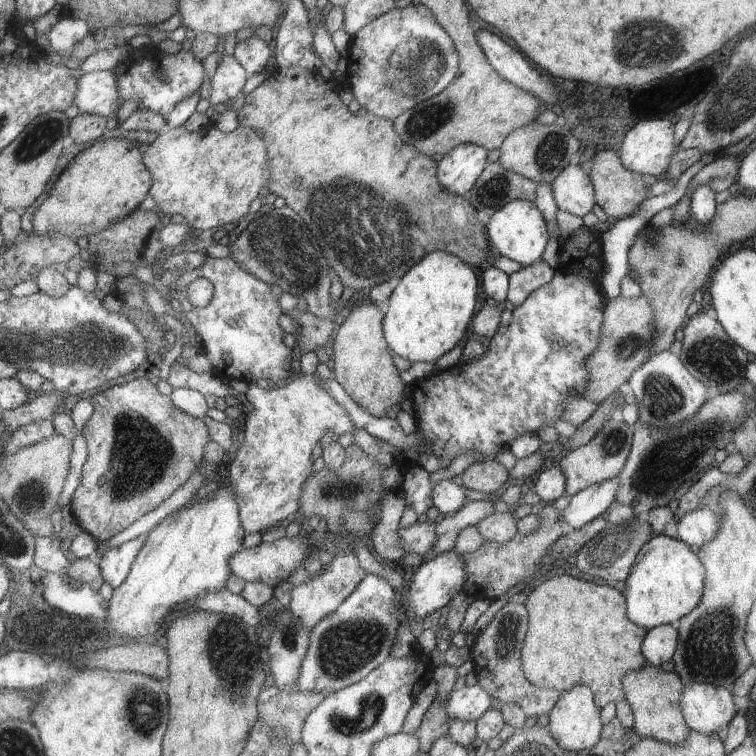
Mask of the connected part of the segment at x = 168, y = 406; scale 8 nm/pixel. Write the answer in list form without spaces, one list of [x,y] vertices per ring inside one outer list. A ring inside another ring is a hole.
[[[137,378],[121,386],[113,386],[93,396],[95,414],[85,422],[83,436],[89,444],[89,460],[83,466],[83,480],[71,502],[71,516],[83,532],[91,534],[99,544],[109,542],[123,530],[131,528],[143,516],[155,512],[167,498],[175,496],[195,470],[205,462],[207,446],[211,440],[209,426],[197,416],[179,410],[171,396],[163,396],[153,382]]]

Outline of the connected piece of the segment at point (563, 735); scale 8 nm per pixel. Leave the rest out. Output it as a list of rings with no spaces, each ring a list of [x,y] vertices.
[[[575,686],[569,692],[561,692],[561,698],[549,716],[551,716],[551,722],[549,722],[551,734],[567,750],[581,754],[595,748],[595,744],[603,740],[605,726],[601,720],[601,706],[599,702],[595,702],[595,690],[591,690],[589,686]]]

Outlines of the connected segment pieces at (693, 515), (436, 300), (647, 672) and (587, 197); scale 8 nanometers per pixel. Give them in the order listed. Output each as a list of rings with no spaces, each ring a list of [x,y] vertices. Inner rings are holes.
[[[695,506],[675,522],[675,538],[687,546],[701,546],[703,542],[709,542],[715,536],[719,528],[717,522],[717,516],[707,506]]]
[[[433,252],[431,256],[423,258],[403,280],[399,280],[399,286],[393,290],[389,298],[389,312],[383,320],[383,330],[387,344],[391,346],[391,352],[401,356],[403,360],[409,360],[411,364],[437,364],[445,354],[449,354],[455,346],[465,344],[463,338],[469,336],[467,330],[471,326],[471,320],[475,320],[477,300],[481,300],[479,294],[479,276],[477,270],[469,264],[465,264],[461,258],[449,254],[449,252]]]
[[[645,666],[641,670],[631,670],[623,678],[623,688],[625,688],[625,700],[629,702],[633,714],[635,714],[635,732],[641,738],[655,738],[661,742],[671,742],[671,744],[683,744],[687,740],[687,722],[683,718],[681,706],[679,706],[679,696],[683,694],[683,680],[675,672],[663,672],[661,668],[655,670],[655,666]]]
[[[579,162],[569,164],[553,182],[555,200],[561,212],[569,212],[573,216],[585,216],[595,206],[595,186],[591,180],[591,174],[587,172],[587,166],[581,166]]]

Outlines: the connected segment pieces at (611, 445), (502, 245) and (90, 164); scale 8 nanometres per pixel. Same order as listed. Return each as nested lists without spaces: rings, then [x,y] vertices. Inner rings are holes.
[[[609,420],[605,424],[605,428],[587,446],[583,446],[571,454],[565,454],[559,462],[559,466],[561,466],[563,474],[567,476],[567,496],[571,498],[591,486],[605,484],[605,482],[619,478],[625,462],[631,458],[631,450],[635,444],[635,432],[637,432],[637,426],[629,426],[627,422]]]
[[[515,200],[511,204],[507,204],[505,208],[497,210],[487,224],[487,236],[489,236],[489,244],[491,250],[499,256],[505,256],[513,262],[519,262],[521,266],[531,266],[537,260],[541,260],[551,232],[547,228],[547,220],[543,220],[543,214],[539,210],[539,206],[535,202],[529,200]]]
[[[103,138],[97,140],[91,148],[83,150],[53,182],[51,190],[47,192],[47,198],[33,214],[33,232],[37,236],[65,236],[71,240],[89,238],[97,232],[103,232],[105,228],[117,224],[119,220],[131,216],[131,212],[139,210],[141,202],[145,202],[151,196],[151,186],[155,184],[155,178],[151,176],[151,170],[147,170],[139,142],[135,140],[123,140],[123,138]]]

